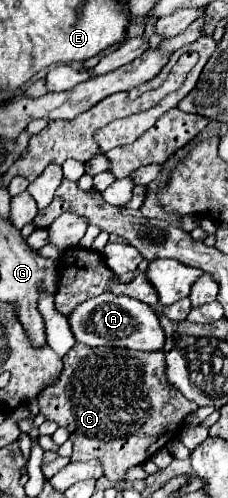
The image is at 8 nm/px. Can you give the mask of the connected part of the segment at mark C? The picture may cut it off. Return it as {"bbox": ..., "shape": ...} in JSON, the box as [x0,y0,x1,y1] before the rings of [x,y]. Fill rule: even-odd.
{"bbox":[39,344,197,482],"shape":[[[75,344],[69,354],[63,356],[61,378],[39,394],[41,414],[47,420],[57,422],[69,430],[73,440],[71,462],[99,460],[103,474],[113,482],[123,482],[129,468],[139,466],[153,458],[169,440],[179,434],[183,420],[197,410],[197,404],[189,402],[169,380],[165,378],[165,356],[163,352],[141,352],[125,348],[91,348]]]}

